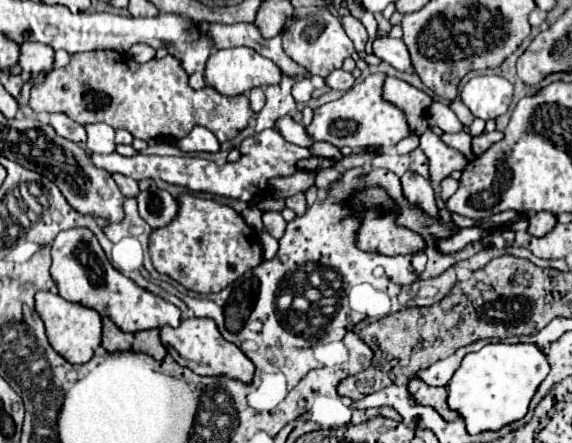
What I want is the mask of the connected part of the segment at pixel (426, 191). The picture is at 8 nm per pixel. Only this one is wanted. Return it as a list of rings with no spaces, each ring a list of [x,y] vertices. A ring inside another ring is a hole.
[[[405,172],[401,176],[403,192],[409,202],[419,204],[429,216],[437,216],[437,204],[435,204],[435,194],[431,192],[431,184],[427,178],[419,176],[417,172]]]

